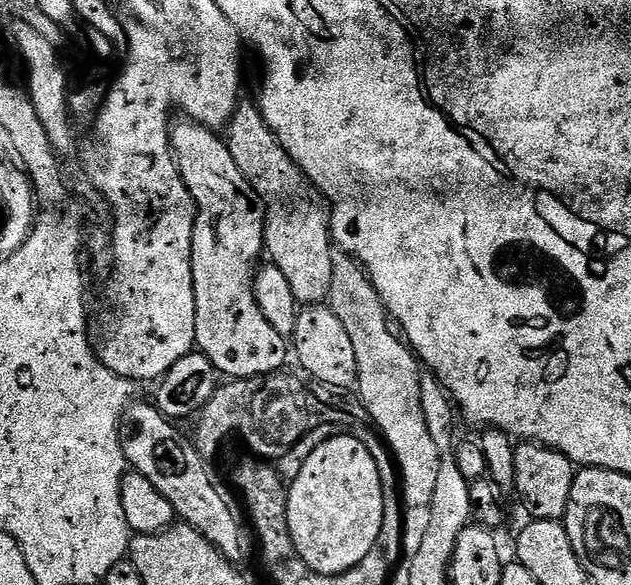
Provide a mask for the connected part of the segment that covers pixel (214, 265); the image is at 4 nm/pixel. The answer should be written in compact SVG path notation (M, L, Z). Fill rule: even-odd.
M180 118L180 120L171 125L170 135L172 137L172 156L176 160L176 165L180 171L182 182L186 186L186 190L192 196L192 201L196 203L196 225L194 226L194 242L192 243L192 273L194 274L194 302L196 303L196 348L203 352L206 358L210 358L210 362L216 367L217 373L224 378L235 378L238 380L249 380L251 376L269 376L271 372L281 371L285 367L284 364L290 360L290 344L285 337L278 334L278 330L274 330L274 326L270 326L270 322L266 318L266 314L262 314L260 303L256 297L256 274L262 267L260 255L263 257L266 252L264 243L264 227L268 221L268 211L264 209L262 198L254 190L254 186L250 186L250 182L246 182L246 178L242 174L242 170L238 170L238 162L234 162L234 154L230 154L227 143L223 139L220 140L213 129L207 128L204 124L198 123L191 118Z

